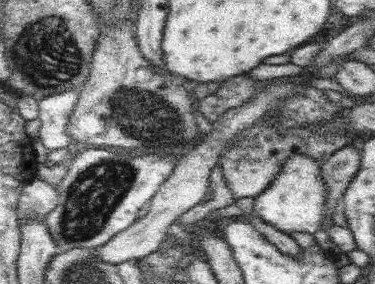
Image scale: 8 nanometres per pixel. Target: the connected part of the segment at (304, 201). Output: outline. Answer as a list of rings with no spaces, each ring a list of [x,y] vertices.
[[[291,154],[283,162],[283,168],[279,170],[271,186],[254,198],[254,214],[285,234],[293,232],[315,234],[317,230],[322,229],[325,204],[327,204],[327,185],[321,172],[321,164],[307,154]]]

